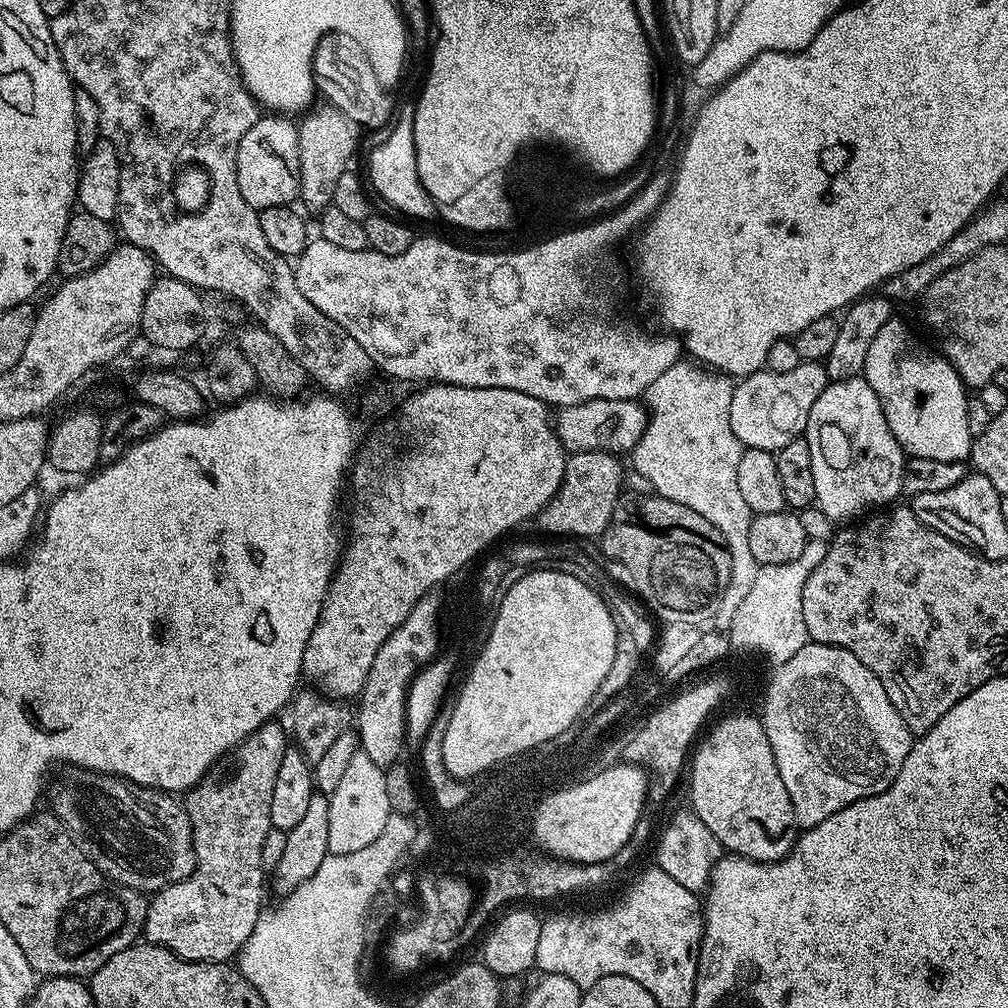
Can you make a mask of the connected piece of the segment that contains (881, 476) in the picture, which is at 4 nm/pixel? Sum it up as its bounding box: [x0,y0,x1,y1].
[804,376,906,522]

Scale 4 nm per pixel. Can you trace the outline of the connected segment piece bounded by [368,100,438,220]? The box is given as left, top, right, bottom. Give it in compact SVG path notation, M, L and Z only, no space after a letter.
M408 100L400 110L400 116L386 140L380 143L368 158L368 174L370 182L377 194L405 217L428 220L436 216L438 206L422 186L417 172L417 154L414 146L414 114L416 105Z

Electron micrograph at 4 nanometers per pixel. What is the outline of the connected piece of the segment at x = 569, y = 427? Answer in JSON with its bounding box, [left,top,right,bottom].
[554,399,648,454]

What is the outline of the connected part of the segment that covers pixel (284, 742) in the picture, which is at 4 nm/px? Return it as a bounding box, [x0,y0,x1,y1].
[142,722,290,964]

